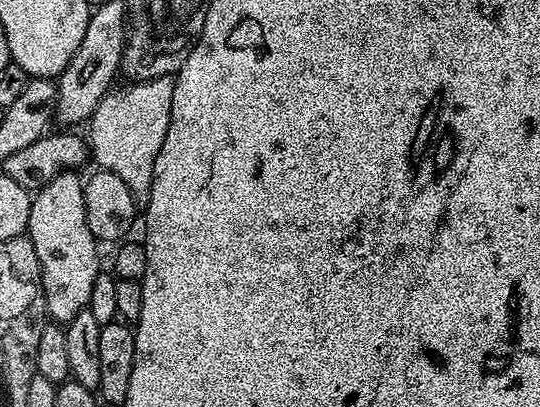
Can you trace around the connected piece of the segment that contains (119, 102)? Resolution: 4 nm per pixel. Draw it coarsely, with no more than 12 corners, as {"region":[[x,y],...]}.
{"region":[[174,78],[111,89],[91,116],[93,161],[145,200]]}

